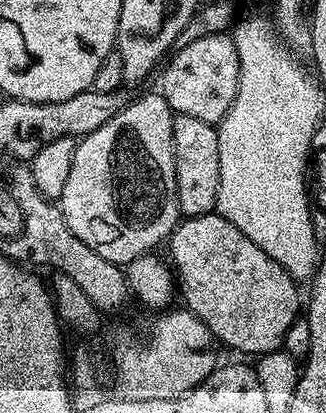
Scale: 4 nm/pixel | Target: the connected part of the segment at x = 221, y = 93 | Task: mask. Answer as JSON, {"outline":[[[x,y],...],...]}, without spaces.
{"outline":[[[217,32],[204,38],[196,38],[196,42],[181,45],[165,61],[161,72],[160,95],[165,98],[175,114],[200,118],[200,122],[208,122],[215,126],[221,124],[236,98],[238,89],[240,62],[233,35]]]}

